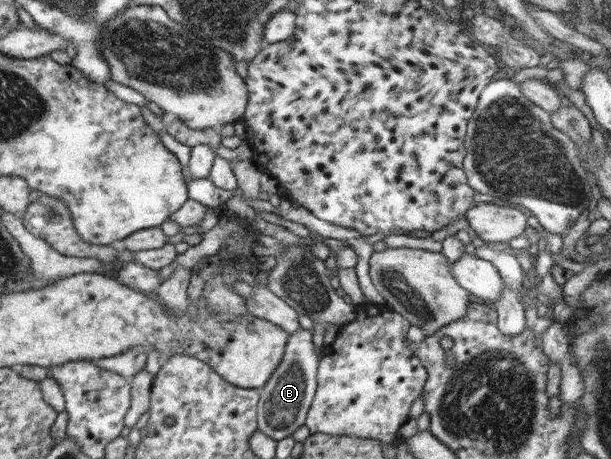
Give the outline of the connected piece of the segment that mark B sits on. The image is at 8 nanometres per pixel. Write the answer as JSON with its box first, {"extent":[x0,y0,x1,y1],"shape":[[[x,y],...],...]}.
{"extent":[258,328,318,442],"shape":[[[298,328],[289,335],[284,357],[267,383],[259,390],[258,429],[264,436],[278,442],[290,435],[296,427],[305,423],[308,408],[315,397],[317,385],[316,363],[318,357],[314,353],[312,340],[315,338],[313,329]]]}

